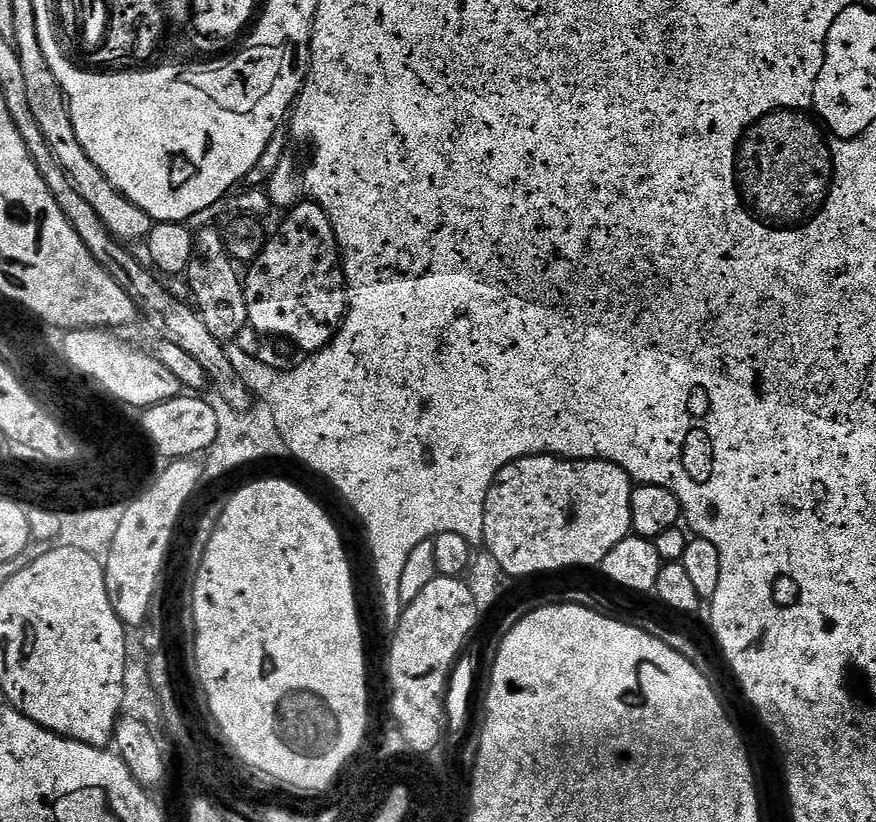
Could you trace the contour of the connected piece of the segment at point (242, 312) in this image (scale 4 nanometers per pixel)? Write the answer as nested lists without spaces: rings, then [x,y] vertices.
[[[204,228],[195,233],[192,241],[192,256],[188,260],[186,277],[188,288],[192,291],[191,303],[200,313],[202,322],[210,334],[221,342],[235,341],[243,327],[249,326],[246,298],[244,297],[244,282],[241,273],[231,256],[228,255],[228,246],[224,242],[221,229]]]

